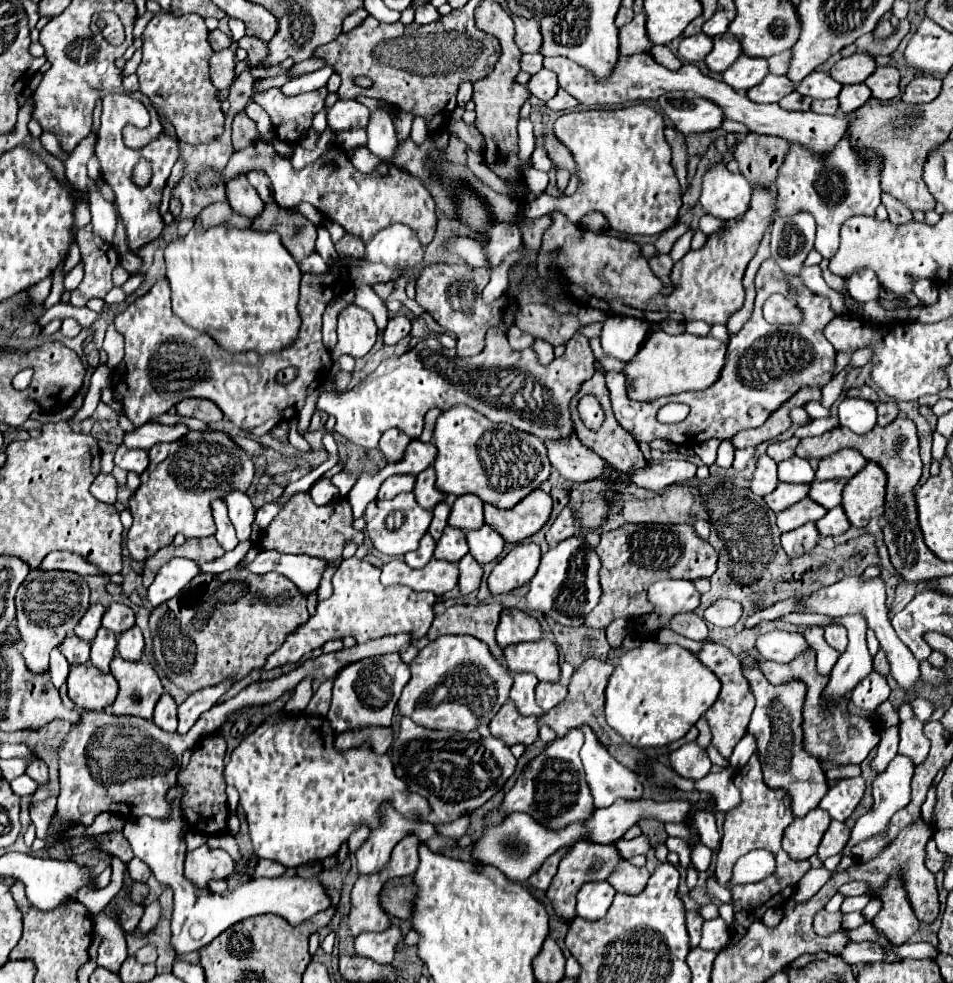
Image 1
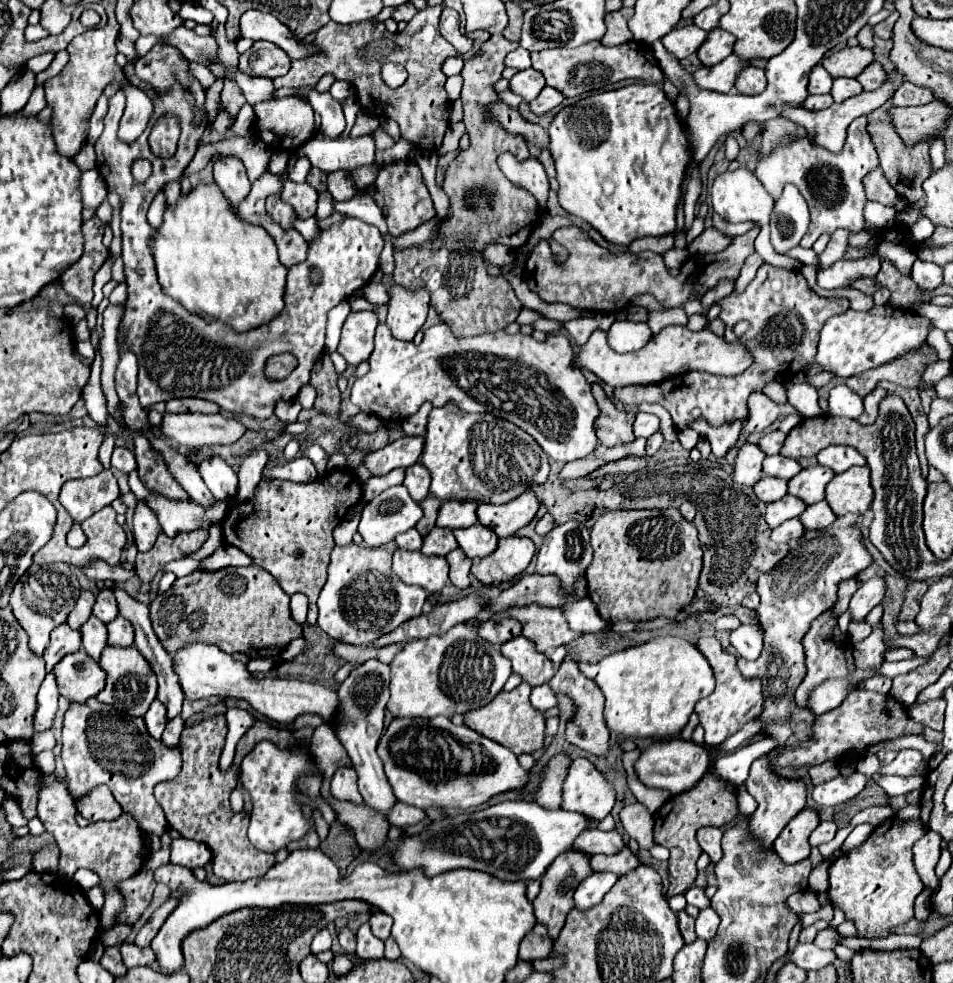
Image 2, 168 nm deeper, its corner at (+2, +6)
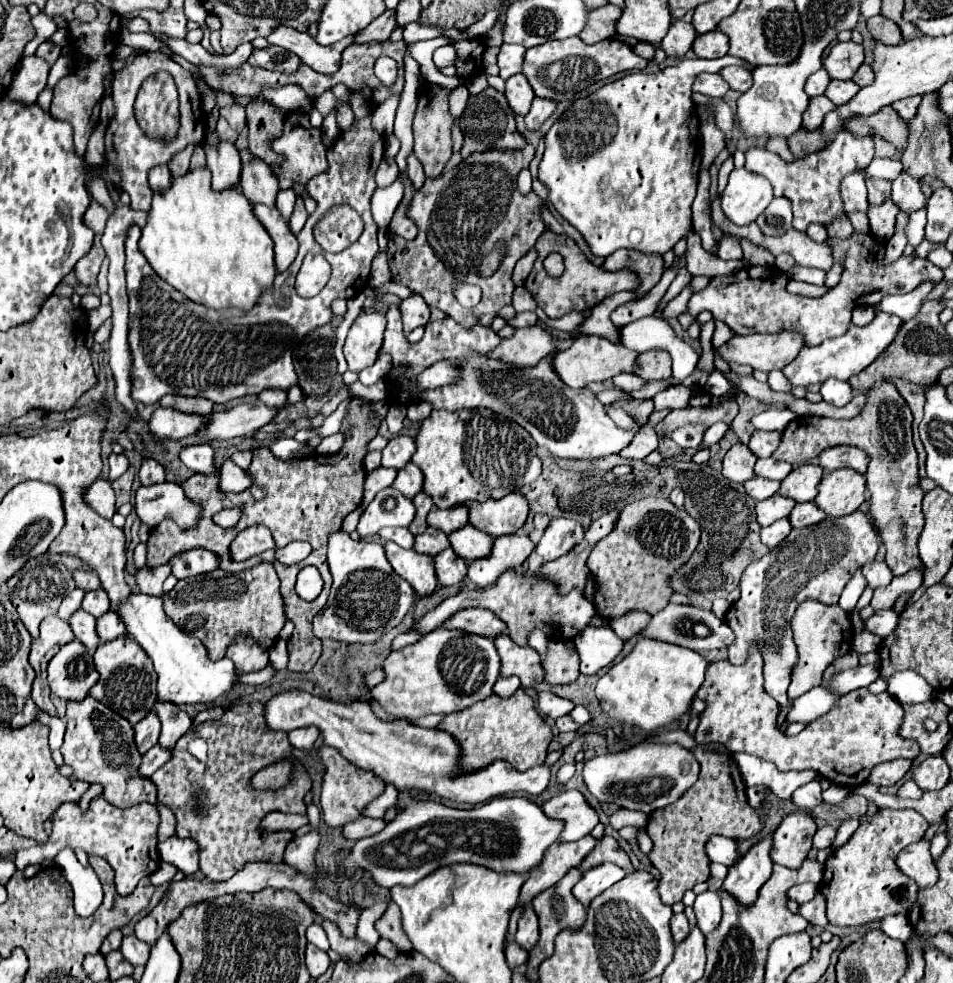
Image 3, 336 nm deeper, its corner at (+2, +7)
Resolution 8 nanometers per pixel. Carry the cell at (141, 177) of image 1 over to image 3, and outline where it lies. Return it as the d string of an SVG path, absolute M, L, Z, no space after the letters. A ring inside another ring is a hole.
M156 165L148 173L148 185L154 191L162 191L164 187L168 187L170 185L170 179L172 179L172 175L170 175L168 165Z

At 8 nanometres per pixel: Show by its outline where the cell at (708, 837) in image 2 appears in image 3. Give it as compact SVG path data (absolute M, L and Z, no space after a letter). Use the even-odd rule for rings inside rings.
M714 835L708 843L706 843L706 853L710 857L710 861L714 863L722 863L726 867L732 867L732 863L736 863L736 859L740 859L740 851L738 851L738 843L720 835Z

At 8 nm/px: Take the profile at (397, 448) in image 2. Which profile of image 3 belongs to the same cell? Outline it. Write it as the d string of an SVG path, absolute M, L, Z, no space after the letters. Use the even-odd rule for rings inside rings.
M396 435L388 441L388 445L382 451L382 465L392 469L402 469L410 461L414 451L416 451L416 443L412 437Z

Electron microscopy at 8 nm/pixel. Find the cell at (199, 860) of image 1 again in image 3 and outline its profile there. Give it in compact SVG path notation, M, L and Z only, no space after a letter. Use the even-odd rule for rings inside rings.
M168 837L166 841L158 843L160 859L178 867L186 877L198 871L198 845L192 839Z

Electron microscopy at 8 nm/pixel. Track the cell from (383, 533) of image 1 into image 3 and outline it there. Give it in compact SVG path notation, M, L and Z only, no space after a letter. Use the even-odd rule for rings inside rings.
M386 487L378 491L372 503L364 509L358 523L358 533L362 537L372 537L382 527L408 527L414 519L414 513L416 509L408 497L394 487Z

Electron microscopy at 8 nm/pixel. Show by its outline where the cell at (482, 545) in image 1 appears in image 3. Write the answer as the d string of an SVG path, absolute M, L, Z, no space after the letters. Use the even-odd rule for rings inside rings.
M466 525L466 527L450 533L448 541L450 541L452 551L458 557L462 557L464 561L474 561L474 559L486 557L486 555L490 555L490 549L492 549L492 537L486 535L484 531L478 531L472 525Z

